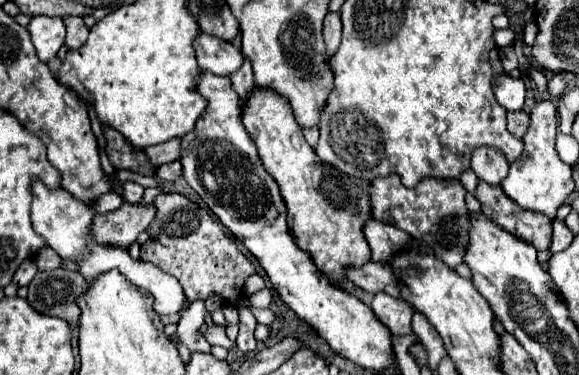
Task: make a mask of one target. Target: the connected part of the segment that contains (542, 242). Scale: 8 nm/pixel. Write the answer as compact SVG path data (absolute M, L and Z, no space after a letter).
M479 182L475 198L481 202L481 212L503 230L535 246L537 252L549 250L553 228L547 216L519 208L501 188L493 188L485 182Z

